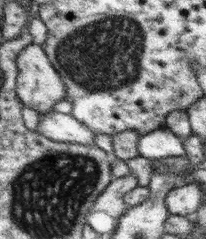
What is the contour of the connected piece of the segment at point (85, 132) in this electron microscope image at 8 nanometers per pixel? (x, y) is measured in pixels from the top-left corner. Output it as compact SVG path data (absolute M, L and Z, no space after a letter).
M57 111L50 112L46 116L40 114L38 124L34 132L38 132L56 142L68 142L72 144L88 144L95 146L94 138L96 133L88 126L76 120L71 114L64 114Z

